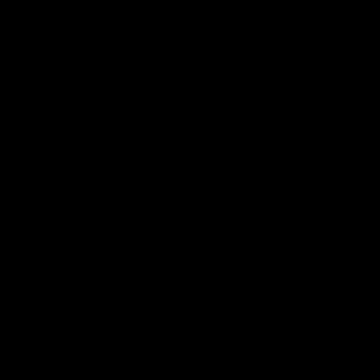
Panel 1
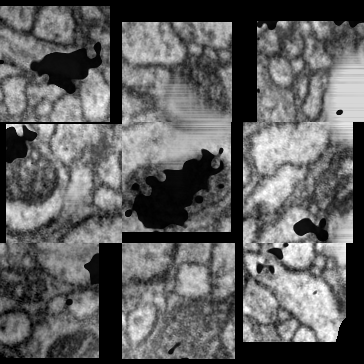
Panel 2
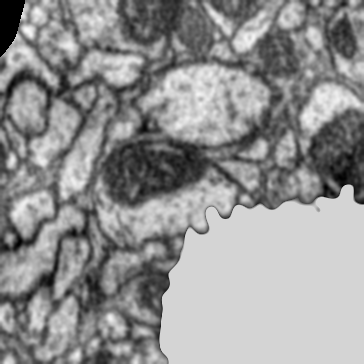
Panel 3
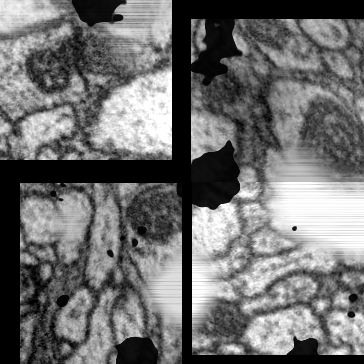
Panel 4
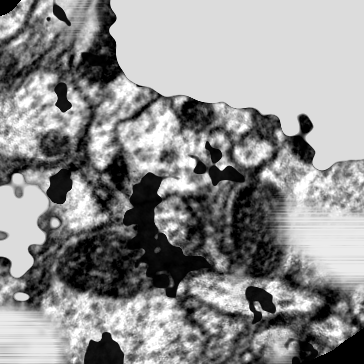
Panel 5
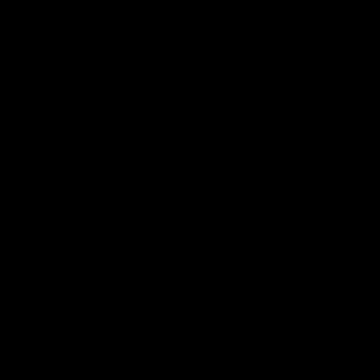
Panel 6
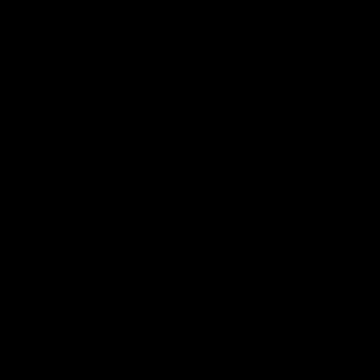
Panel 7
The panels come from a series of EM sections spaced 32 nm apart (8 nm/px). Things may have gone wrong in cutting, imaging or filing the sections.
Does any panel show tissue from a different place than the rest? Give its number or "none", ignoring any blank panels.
5

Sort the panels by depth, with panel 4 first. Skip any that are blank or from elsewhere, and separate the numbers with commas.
4, 3, 2

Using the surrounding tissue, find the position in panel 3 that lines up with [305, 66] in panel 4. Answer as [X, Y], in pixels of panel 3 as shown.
[358, 80]

